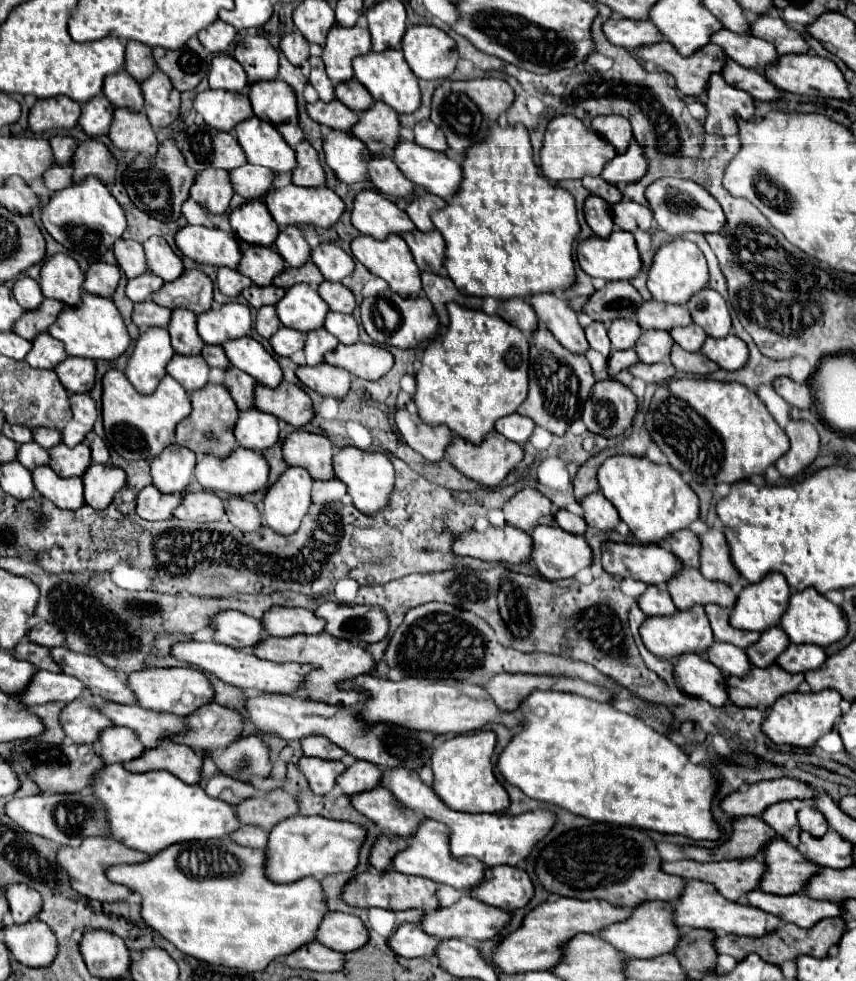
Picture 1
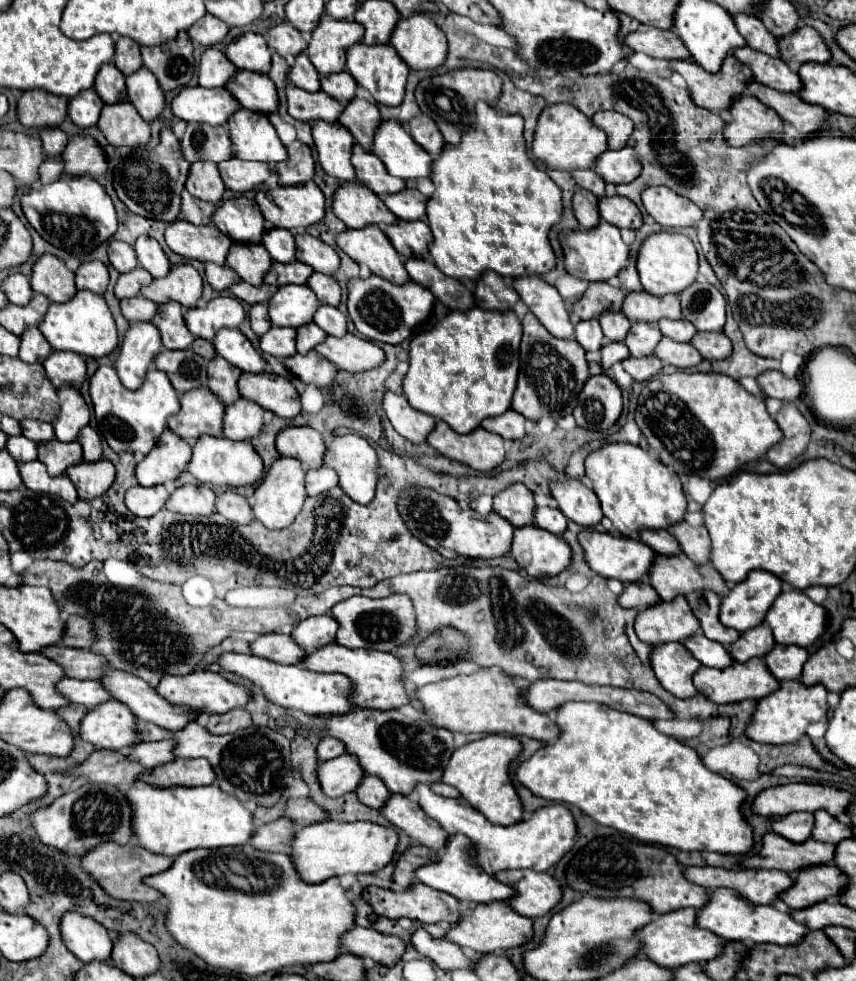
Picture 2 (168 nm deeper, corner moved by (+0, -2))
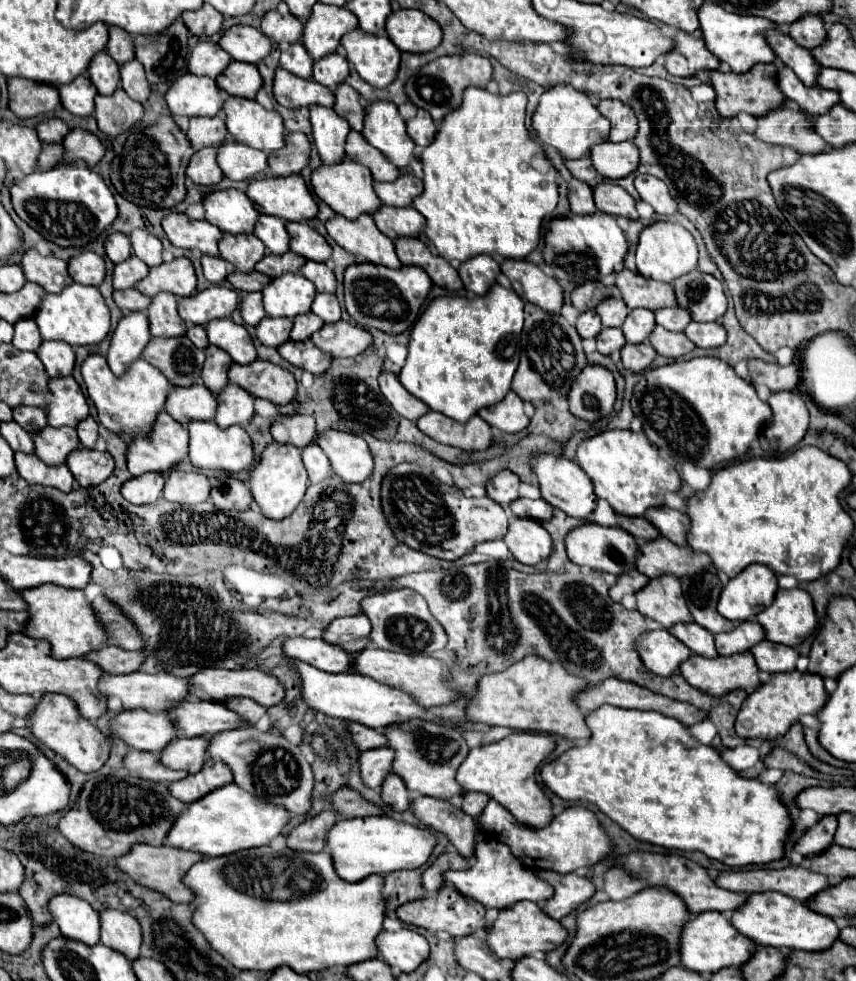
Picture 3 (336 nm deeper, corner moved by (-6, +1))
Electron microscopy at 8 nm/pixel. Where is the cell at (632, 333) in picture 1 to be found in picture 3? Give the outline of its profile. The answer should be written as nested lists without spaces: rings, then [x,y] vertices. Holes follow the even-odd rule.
[[[606,298],[602,304],[598,304],[596,312],[600,314],[604,326],[620,328],[628,316],[628,306],[620,298]]]

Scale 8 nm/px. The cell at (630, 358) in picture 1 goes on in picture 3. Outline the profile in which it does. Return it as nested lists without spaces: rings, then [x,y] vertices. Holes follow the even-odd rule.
[[[604,328],[598,334],[598,340],[596,342],[598,342],[598,352],[604,354],[604,356],[610,356],[612,352],[624,348],[626,338],[624,338],[624,334],[622,334],[620,328]]]

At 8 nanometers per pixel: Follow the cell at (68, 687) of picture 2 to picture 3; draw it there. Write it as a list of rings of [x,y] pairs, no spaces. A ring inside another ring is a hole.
[[[132,672],[124,676],[110,676],[104,674],[98,680],[98,690],[106,698],[120,698],[124,708],[146,708],[146,710],[170,710],[180,700],[188,698],[188,680],[178,680],[176,676],[150,676],[144,672]]]

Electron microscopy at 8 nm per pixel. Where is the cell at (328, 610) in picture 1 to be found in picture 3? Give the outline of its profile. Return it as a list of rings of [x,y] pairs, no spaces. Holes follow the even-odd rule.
[[[402,588],[384,594],[372,594],[362,598],[360,608],[362,614],[366,614],[372,624],[370,642],[376,648],[390,650],[390,652],[404,652],[404,654],[432,654],[434,650],[446,646],[444,628],[430,614],[426,600],[414,590]]]

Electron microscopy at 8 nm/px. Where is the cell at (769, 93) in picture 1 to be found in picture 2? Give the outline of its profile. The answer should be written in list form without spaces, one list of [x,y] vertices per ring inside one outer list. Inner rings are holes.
[[[750,83],[748,85],[748,95],[760,99],[768,107],[772,107],[784,121],[796,127],[800,133],[800,141],[808,139],[808,135],[814,135],[816,131],[824,129],[824,123],[828,119],[828,111],[820,105],[812,105],[802,101],[798,95],[784,95],[780,91],[768,89],[760,83]]]

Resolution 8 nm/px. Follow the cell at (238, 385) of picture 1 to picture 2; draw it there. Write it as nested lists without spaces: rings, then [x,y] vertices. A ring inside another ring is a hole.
[[[216,355],[208,363],[208,387],[216,397],[220,397],[224,405],[230,405],[240,397],[238,387],[236,387],[240,375],[242,371],[238,371],[238,367],[232,367],[220,355]]]

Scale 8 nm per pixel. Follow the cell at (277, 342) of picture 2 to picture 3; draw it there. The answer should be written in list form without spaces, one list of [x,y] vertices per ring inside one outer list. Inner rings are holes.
[[[264,318],[256,326],[256,338],[264,346],[278,348],[284,342],[290,340],[290,330],[292,330],[292,320],[290,318]]]

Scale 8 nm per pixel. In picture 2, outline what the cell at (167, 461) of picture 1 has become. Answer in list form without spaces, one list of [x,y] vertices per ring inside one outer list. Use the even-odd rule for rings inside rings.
[[[166,429],[164,435],[160,435],[156,447],[152,447],[152,451],[142,461],[138,461],[138,483],[144,487],[152,487],[166,481],[176,481],[190,463],[190,451],[192,447],[188,441]]]

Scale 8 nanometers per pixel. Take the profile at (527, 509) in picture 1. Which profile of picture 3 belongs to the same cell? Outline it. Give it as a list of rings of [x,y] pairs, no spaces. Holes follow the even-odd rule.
[[[502,470],[498,472],[486,486],[488,490],[488,496],[498,502],[500,506],[508,506],[512,504],[516,498],[520,498],[518,494],[518,488],[520,488],[520,478],[510,472],[510,470]]]

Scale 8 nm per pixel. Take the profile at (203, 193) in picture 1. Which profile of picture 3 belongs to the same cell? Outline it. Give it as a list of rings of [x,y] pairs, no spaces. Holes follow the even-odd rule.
[[[202,148],[194,152],[186,176],[200,186],[216,186],[224,174],[216,162],[216,148]]]

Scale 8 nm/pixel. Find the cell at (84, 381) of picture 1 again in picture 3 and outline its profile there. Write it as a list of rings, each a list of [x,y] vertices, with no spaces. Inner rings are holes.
[[[42,342],[38,348],[38,358],[46,366],[50,378],[58,376],[72,376],[76,366],[76,354],[70,344],[62,342]]]

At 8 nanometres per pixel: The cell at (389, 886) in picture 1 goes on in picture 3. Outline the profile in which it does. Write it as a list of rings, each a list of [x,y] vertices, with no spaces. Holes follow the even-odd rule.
[[[446,884],[436,892],[436,896],[428,896],[428,898],[406,902],[406,904],[398,906],[396,914],[406,924],[414,924],[420,928],[430,928],[430,930],[444,930],[450,936],[466,936],[470,932],[486,928],[484,906],[472,898],[462,896],[454,886],[446,886]]]

